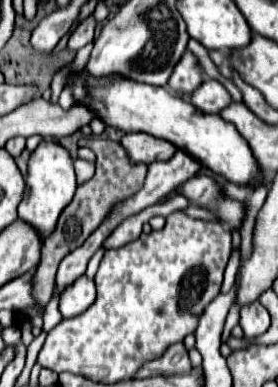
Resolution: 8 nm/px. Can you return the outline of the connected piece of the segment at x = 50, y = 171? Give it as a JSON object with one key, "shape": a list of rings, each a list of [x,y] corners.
{"shape":[[[43,140],[29,156],[27,176],[25,176],[25,198],[19,204],[19,218],[35,226],[41,238],[47,238],[55,228],[59,214],[71,202],[75,188],[77,182],[75,182],[75,170],[69,152],[51,140]]]}

